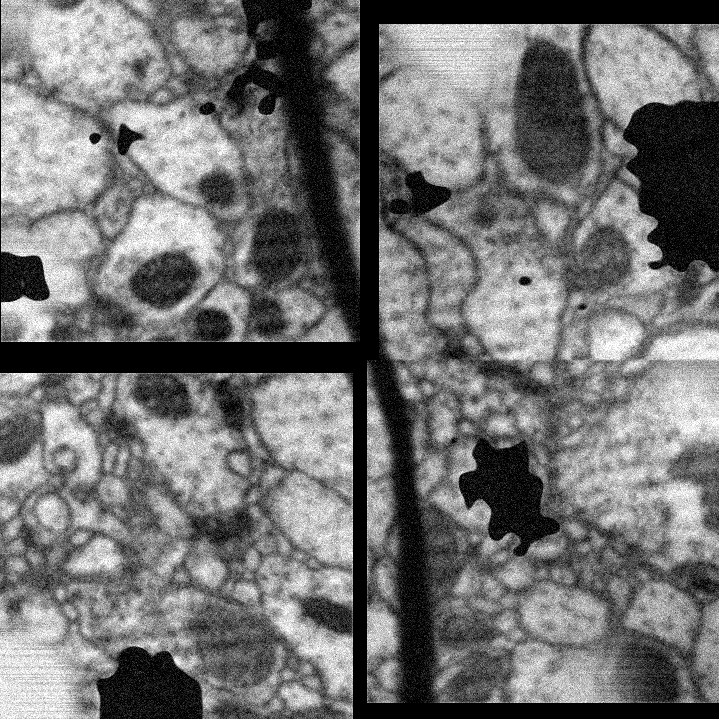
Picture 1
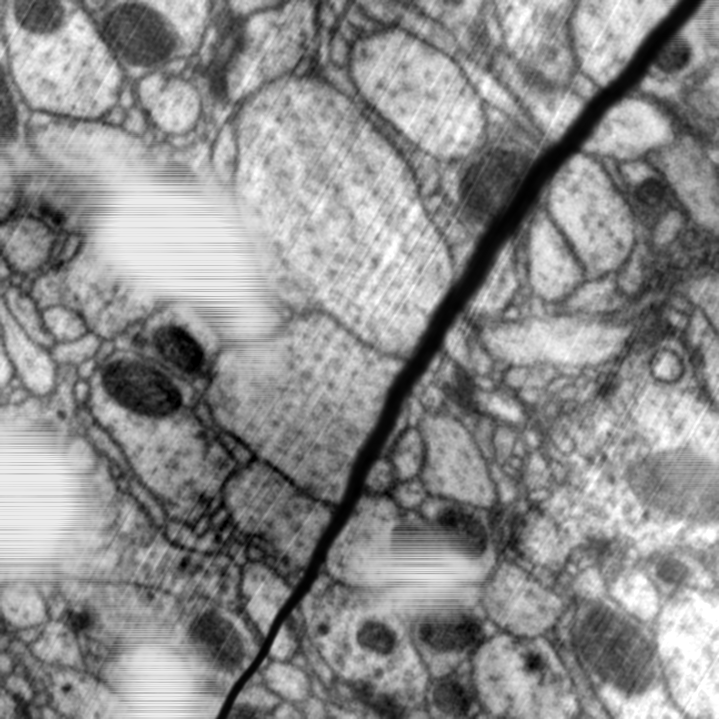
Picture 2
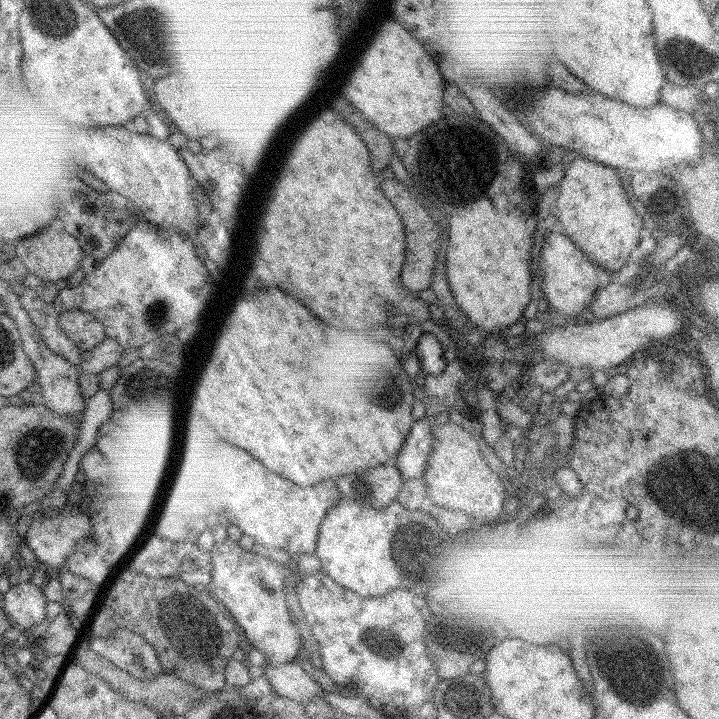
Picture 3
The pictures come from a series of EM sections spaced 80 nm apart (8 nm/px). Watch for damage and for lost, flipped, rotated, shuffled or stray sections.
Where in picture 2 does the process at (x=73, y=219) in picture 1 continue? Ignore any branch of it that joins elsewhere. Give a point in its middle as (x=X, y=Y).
(x=25, y=243)

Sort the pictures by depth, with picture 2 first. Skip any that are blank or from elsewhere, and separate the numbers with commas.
2, 3, 1

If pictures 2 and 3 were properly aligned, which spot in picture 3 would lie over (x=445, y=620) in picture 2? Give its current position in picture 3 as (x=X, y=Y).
(x=445, y=622)

